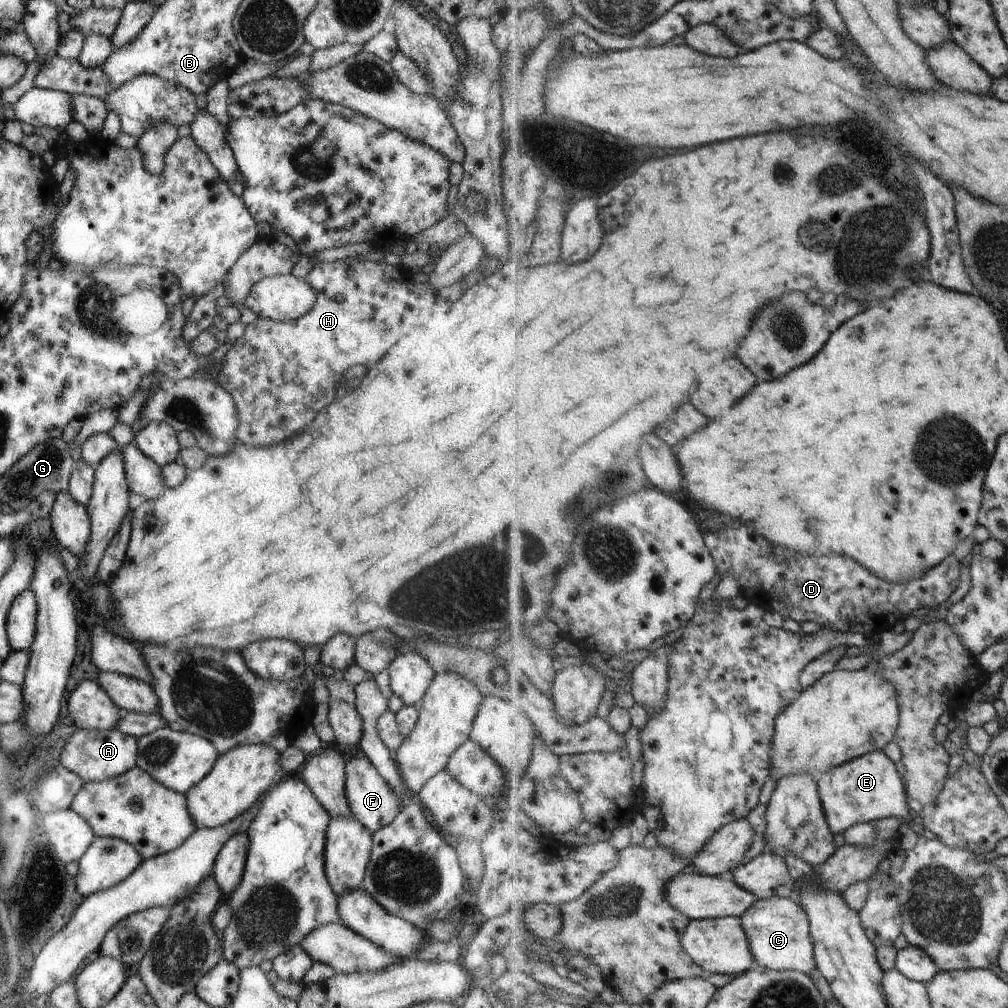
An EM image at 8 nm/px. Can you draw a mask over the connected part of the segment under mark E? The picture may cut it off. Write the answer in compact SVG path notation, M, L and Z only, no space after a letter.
M883 751L863 755L859 759L840 765L822 776L817 776L820 797L833 834L844 834L848 828L863 823L899 817L909 819L908 789L904 777L899 776L895 762Z

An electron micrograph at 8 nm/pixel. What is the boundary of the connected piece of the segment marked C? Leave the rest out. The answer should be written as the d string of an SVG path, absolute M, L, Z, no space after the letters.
M793 898L759 899L741 918L757 965L776 971L801 971L809 976L818 970L808 913Z

